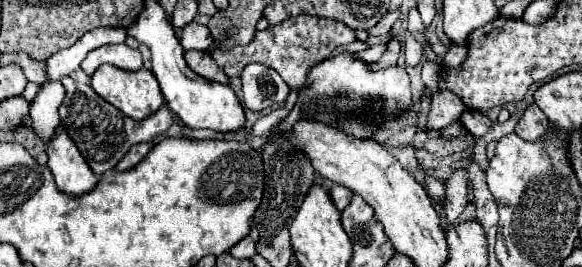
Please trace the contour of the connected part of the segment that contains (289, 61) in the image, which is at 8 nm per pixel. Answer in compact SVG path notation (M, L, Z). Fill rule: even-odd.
M295 16L281 24L269 26L267 30L257 32L255 40L251 40L251 44L247 46L239 46L233 50L213 50L211 56L227 76L239 76L247 64L261 62L269 68L275 68L277 74L287 82L287 86L299 92L303 86L307 86L307 76L315 64L327 60L337 46L353 44L355 40L357 40L355 30L337 20L319 16Z

